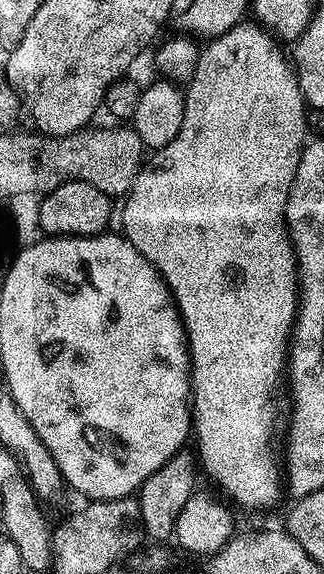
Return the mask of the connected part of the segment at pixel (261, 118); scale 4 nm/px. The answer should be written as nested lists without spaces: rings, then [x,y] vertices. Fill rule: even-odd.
[[[241,21],[241,22],[239,22],[239,23],[237,23],[237,24],[236,24],[236,26],[234,26],[234,27],[232,27],[232,28],[230,28],[230,30],[229,30],[229,31],[227,31],[227,32],[226,32],[226,34],[225,34],[225,35],[221,35],[221,36],[219,36],[219,37],[216,37],[216,38],[213,38],[213,39],[212,39],[212,40],[211,40],[211,42],[209,42],[209,43],[212,43],[212,44],[210,44],[210,45],[209,45],[209,47],[207,47],[207,46],[205,46],[205,47],[204,47],[204,48],[203,48],[203,50],[201,50],[201,52],[200,52],[200,60],[199,60],[199,61],[198,61],[198,69],[197,69],[197,70],[196,70],[196,72],[195,72],[195,73],[194,73],[194,77],[193,77],[193,78],[192,78],[192,80],[190,80],[190,81],[189,81],[189,82],[188,82],[188,84],[186,84],[186,90],[185,90],[185,91],[184,91],[184,120],[183,120],[183,121],[182,121],[182,129],[181,129],[181,130],[180,130],[180,132],[179,132],[179,133],[178,133],[178,137],[174,137],[174,141],[170,141],[170,145],[166,145],[166,146],[165,146],[165,147],[162,147],[162,148],[159,148],[159,150],[157,150],[157,151],[156,151],[156,152],[155,152],[155,154],[153,154],[153,155],[156,155],[156,156],[154,156],[154,157],[153,157],[153,159],[152,159],[152,163],[153,163],[153,167],[148,167],[148,166],[145,166],[145,167],[144,167],[144,168],[143,168],[143,169],[141,169],[141,171],[140,171],[140,172],[139,172],[139,173],[138,173],[138,177],[137,177],[137,178],[136,178],[136,180],[135,180],[135,181],[134,181],[134,185],[133,185],[133,186],[132,186],[132,188],[131,188],[131,189],[130,189],[130,190],[128,190],[128,194],[127,194],[127,196],[126,196],[126,198],[125,198],[125,199],[124,199],[124,200],[123,200],[123,203],[124,203],[124,202],[125,202],[125,203],[124,203],[124,228],[122,228],[122,234],[123,234],[123,236],[124,236],[124,238],[126,238],[126,239],[128,239],[128,240],[130,240],[130,241],[131,241],[131,242],[132,242],[132,244],[133,244],[133,245],[134,245],[134,249],[138,249],[138,253],[142,253],[142,257],[146,257],[146,261],[150,261],[150,262],[151,262],[151,263],[152,263],[152,264],[153,264],[153,265],[155,265],[155,266],[156,266],[156,272],[158,272],[158,273],[159,273],[159,275],[161,275],[161,276],[162,276],[162,278],[163,278],[163,279],[164,279],[164,281],[165,281],[165,283],[167,283],[167,285],[168,285],[168,289],[169,289],[169,291],[171,291],[171,293],[172,293],[172,297],[173,297],[173,299],[175,299],[175,300],[176,300],[176,310],[177,310],[177,311],[179,311],[179,313],[180,313],[180,317],[181,317],[181,320],[182,320],[182,324],[183,324],[183,333],[184,333],[184,335],[185,335],[185,336],[186,336],[186,344],[187,344],[187,349],[188,349],[188,358],[189,358],[189,360],[190,360],[190,431],[191,431],[191,434],[192,434],[192,435],[193,435],[193,436],[194,436],[194,443],[195,443],[195,439],[196,439],[196,451],[197,451],[197,452],[196,452],[196,451],[195,451],[195,454],[196,454],[196,455],[197,455],[197,456],[198,456],[198,463],[199,463],[199,466],[200,466],[200,467],[201,467],[201,468],[202,468],[202,471],[203,471],[203,474],[204,474],[204,471],[205,471],[205,473],[206,473],[206,474],[208,474],[208,475],[209,475],[209,477],[210,477],[210,478],[212,478],[212,479],[213,479],[213,481],[214,481],[214,482],[216,482],[216,483],[217,483],[217,485],[218,485],[218,486],[220,486],[220,487],[221,487],[221,489],[222,489],[222,490],[224,490],[224,491],[225,491],[225,493],[226,493],[226,494],[228,494],[228,495],[229,495],[229,497],[230,497],[230,498],[232,498],[232,499],[237,499],[237,501],[238,501],[238,502],[240,502],[240,503],[261,503],[261,505],[262,505],[262,506],[264,506],[264,507],[268,507],[268,506],[270,506],[270,505],[271,505],[271,503],[276,503],[276,502],[278,502],[278,501],[279,501],[279,499],[280,499],[280,487],[281,487],[281,491],[282,491],[282,479],[281,479],[281,476],[280,476],[280,479],[279,479],[279,477],[278,477],[278,476],[276,476],[276,451],[275,451],[275,449],[274,449],[274,448],[272,448],[272,430],[274,430],[274,429],[275,429],[275,427],[276,427],[276,390],[278,390],[278,389],[279,389],[279,387],[280,387],[280,374],[282,374],[282,373],[283,373],[283,371],[284,371],[284,374],[285,374],[285,371],[286,371],[286,360],[287,360],[287,359],[288,359],[288,358],[289,358],[289,355],[290,355],[290,336],[291,336],[291,335],[292,335],[292,334],[293,334],[293,331],[294,331],[294,324],[295,324],[295,323],[296,323],[296,322],[297,322],[297,319],[298,319],[298,258],[297,258],[297,256],[296,256],[296,248],[295,248],[295,247],[294,247],[294,246],[293,246],[293,244],[292,244],[292,237],[291,237],[291,235],[290,235],[290,234],[289,234],[289,232],[288,232],[288,224],[287,224],[287,223],[285,223],[285,222],[284,222],[284,210],[285,210],[285,209],[286,209],[286,207],[287,207],[287,205],[288,205],[288,194],[290,194],[290,192],[291,192],[291,191],[292,191],[292,182],[293,182],[293,181],[294,181],[294,177],[295,177],[295,176],[296,176],[296,170],[297,170],[297,169],[298,169],[298,161],[299,161],[299,160],[300,160],[300,152],[301,152],[301,151],[303,151],[303,150],[304,150],[304,145],[305,145],[305,142],[306,142],[306,136],[304,136],[304,111],[305,111],[305,112],[306,112],[306,104],[305,104],[305,101],[304,101],[304,94],[302,94],[302,92],[300,92],[300,82],[299,82],[299,81],[297,81],[297,79],[296,79],[296,72],[295,72],[295,70],[294,70],[294,67],[293,67],[293,64],[292,64],[292,63],[291,63],[291,62],[290,62],[290,59],[289,59],[289,56],[288,56],[288,59],[287,59],[287,57],[286,57],[286,56],[284,56],[284,55],[283,55],[283,53],[282,53],[282,52],[280,52],[280,51],[279,51],[279,49],[278,49],[278,48],[276,48],[276,46],[278,46],[278,43],[277,43],[277,40],[276,40],[276,39],[275,39],[275,38],[273,38],[273,36],[271,36],[271,35],[269,35],[269,34],[268,34],[268,32],[267,32],[267,31],[265,31],[265,30],[264,30],[264,28],[263,28],[263,27],[261,27],[261,26],[259,26],[259,25],[257,25],[257,24],[256,24],[256,23],[255,23],[255,22],[252,22],[252,21]]]

